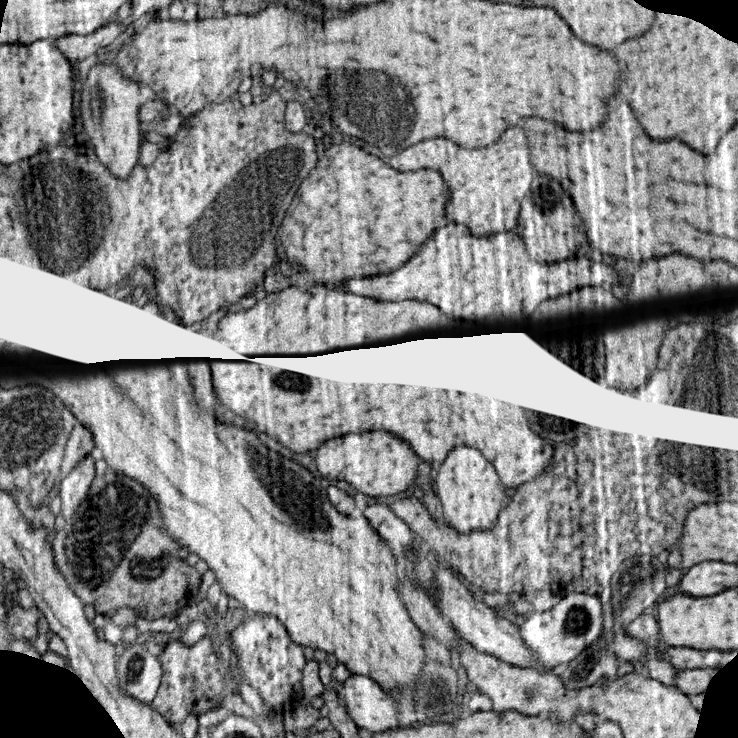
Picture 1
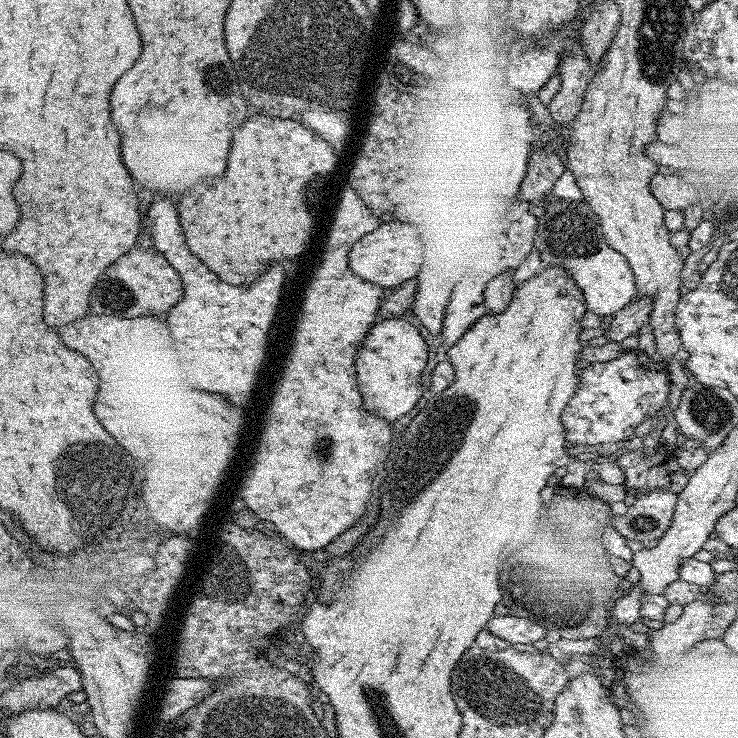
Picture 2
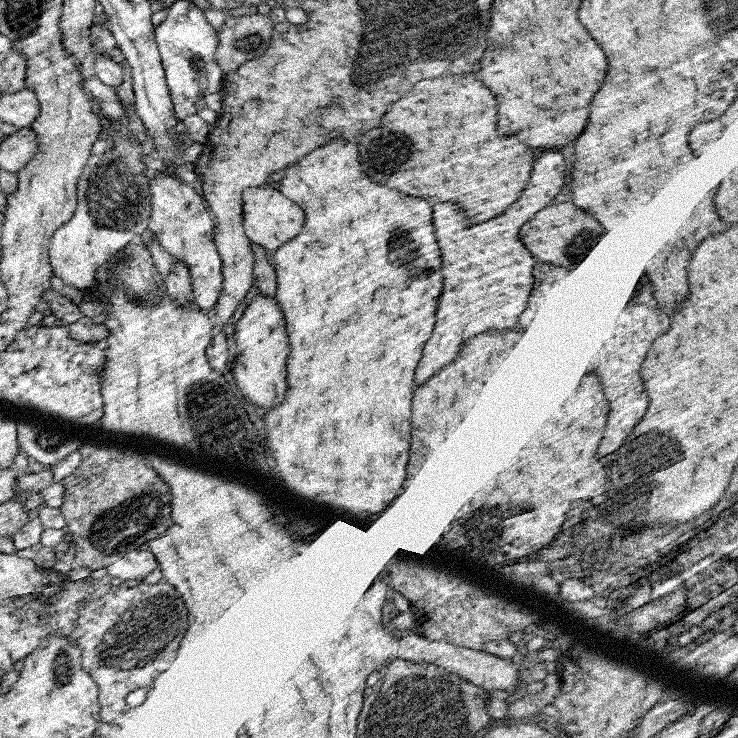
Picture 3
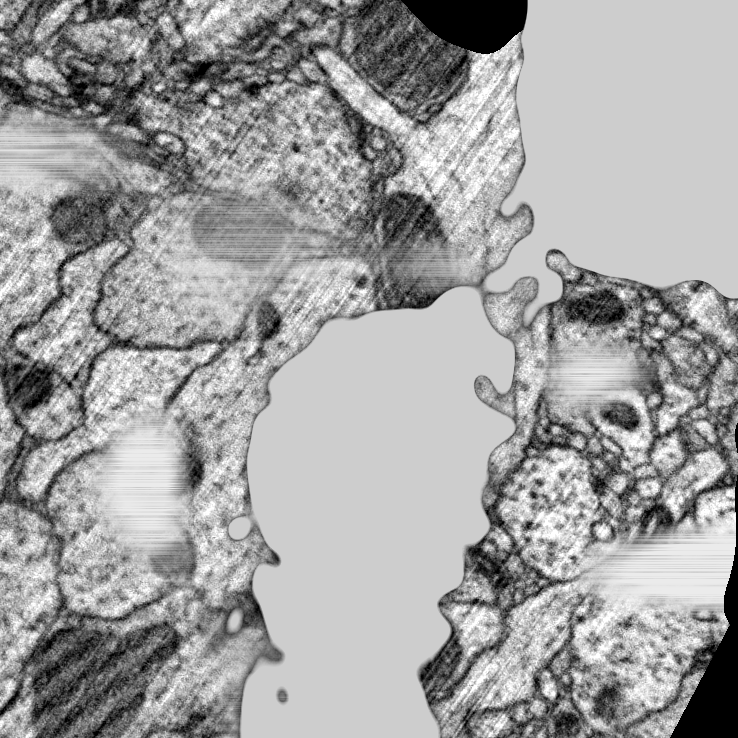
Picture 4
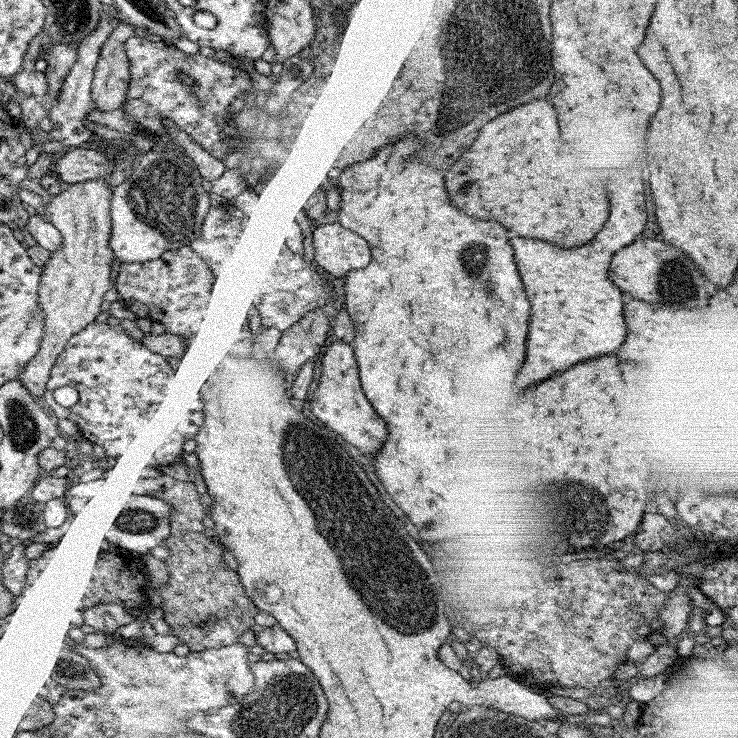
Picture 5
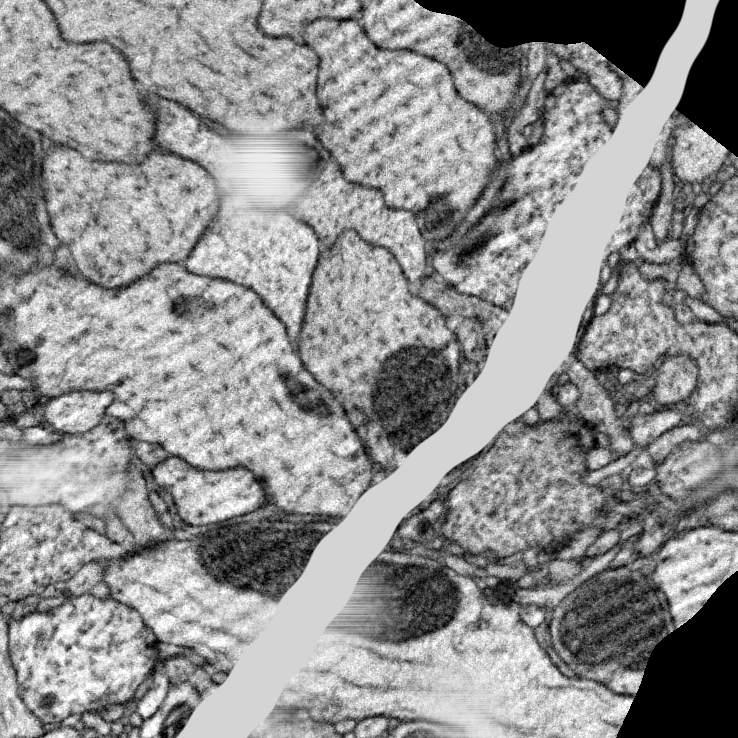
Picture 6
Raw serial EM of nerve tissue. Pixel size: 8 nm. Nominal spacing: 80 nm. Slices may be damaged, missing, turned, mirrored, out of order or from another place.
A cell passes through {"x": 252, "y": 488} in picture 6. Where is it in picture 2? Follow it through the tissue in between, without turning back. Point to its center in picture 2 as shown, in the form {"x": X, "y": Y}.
{"x": 391, "y": 363}

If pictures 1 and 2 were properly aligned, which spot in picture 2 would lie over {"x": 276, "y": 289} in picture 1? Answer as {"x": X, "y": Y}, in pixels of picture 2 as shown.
{"x": 250, "y": 506}

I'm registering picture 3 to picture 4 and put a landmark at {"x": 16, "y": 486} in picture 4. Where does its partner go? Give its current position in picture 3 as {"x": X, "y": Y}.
{"x": 568, "y": 151}

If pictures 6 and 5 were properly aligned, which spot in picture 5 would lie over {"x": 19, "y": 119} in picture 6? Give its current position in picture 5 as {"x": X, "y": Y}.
{"x": 552, "y": 61}

